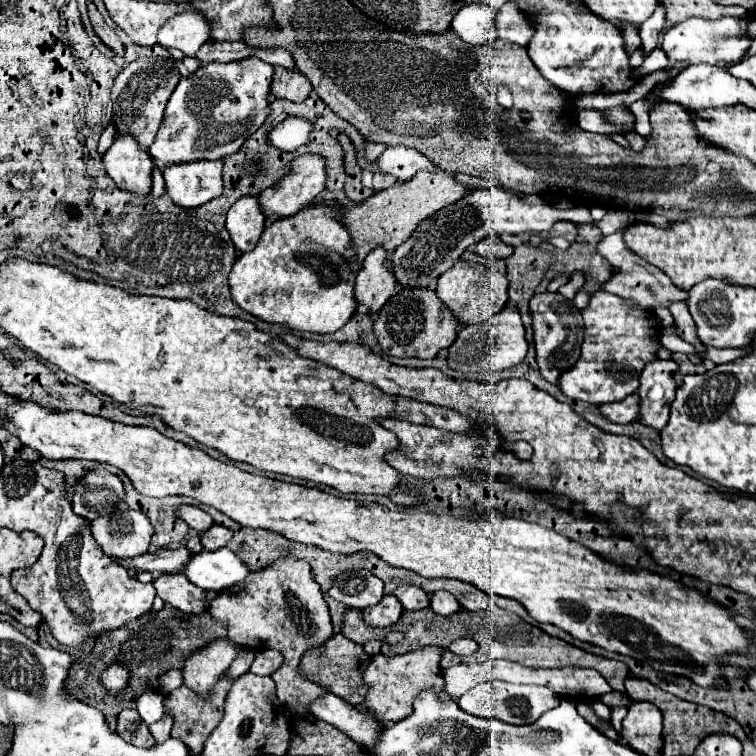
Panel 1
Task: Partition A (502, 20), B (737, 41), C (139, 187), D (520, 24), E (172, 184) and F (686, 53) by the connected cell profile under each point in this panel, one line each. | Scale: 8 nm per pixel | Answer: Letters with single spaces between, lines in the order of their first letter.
A D
B F
C
E

